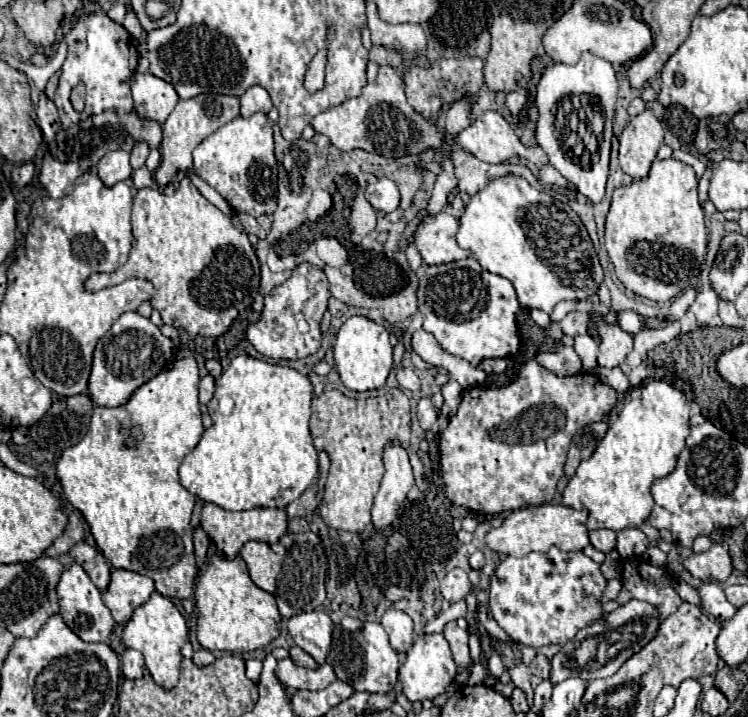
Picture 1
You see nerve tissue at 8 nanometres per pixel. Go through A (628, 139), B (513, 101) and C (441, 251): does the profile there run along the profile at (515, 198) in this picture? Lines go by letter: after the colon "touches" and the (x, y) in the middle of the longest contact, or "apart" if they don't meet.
A: apart
B: apart
C: touches (457, 241)

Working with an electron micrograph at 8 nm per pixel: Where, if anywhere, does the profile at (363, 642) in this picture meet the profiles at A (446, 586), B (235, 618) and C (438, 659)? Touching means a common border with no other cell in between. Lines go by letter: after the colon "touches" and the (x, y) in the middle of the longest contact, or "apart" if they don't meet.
A: apart
B: apart
C: touches (397, 675)

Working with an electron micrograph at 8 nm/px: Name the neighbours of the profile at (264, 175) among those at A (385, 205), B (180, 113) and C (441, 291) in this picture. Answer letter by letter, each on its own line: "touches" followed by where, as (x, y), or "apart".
A: apart
B: touches (208, 136)
C: apart

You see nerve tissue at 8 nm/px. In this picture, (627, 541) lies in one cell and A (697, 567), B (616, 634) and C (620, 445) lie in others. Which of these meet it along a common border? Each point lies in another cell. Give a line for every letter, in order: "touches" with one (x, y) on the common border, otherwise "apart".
A: apart
B: apart
C: touches (627, 528)

